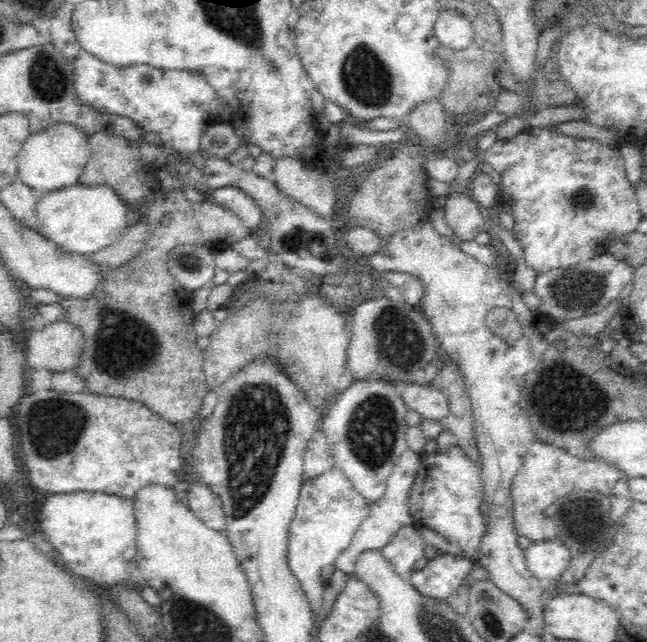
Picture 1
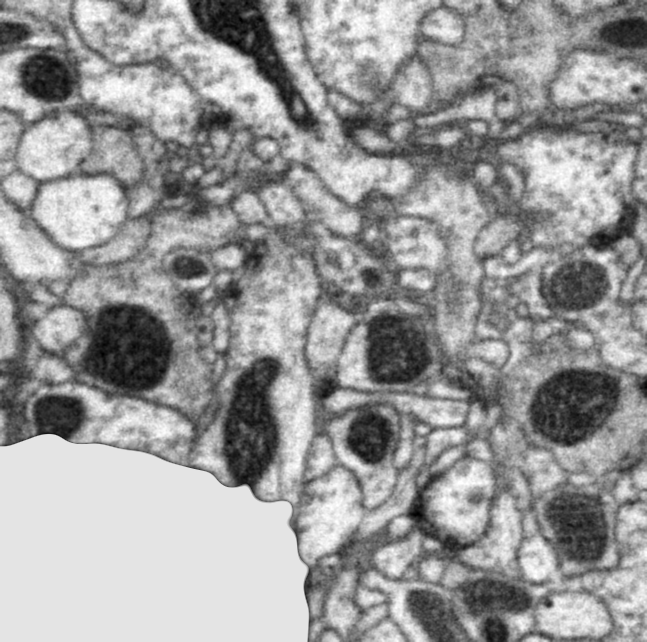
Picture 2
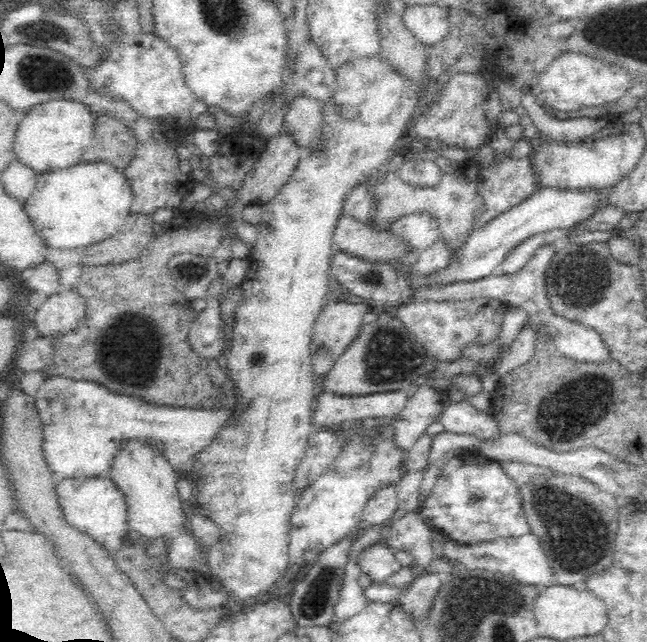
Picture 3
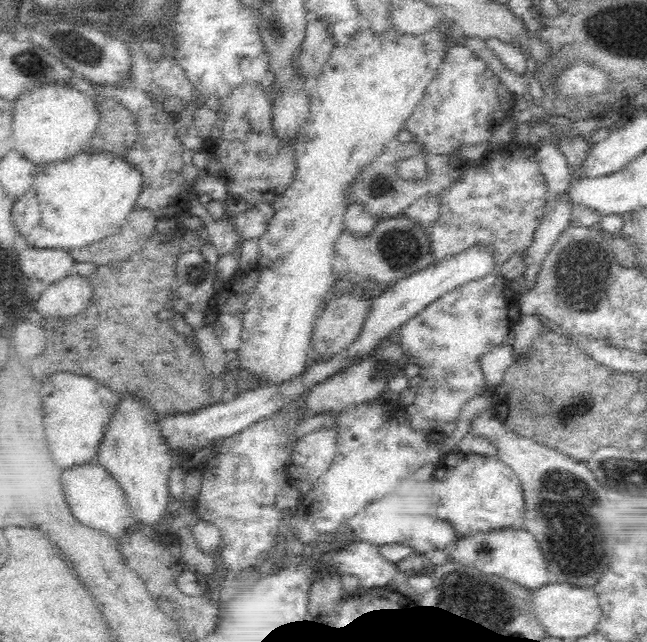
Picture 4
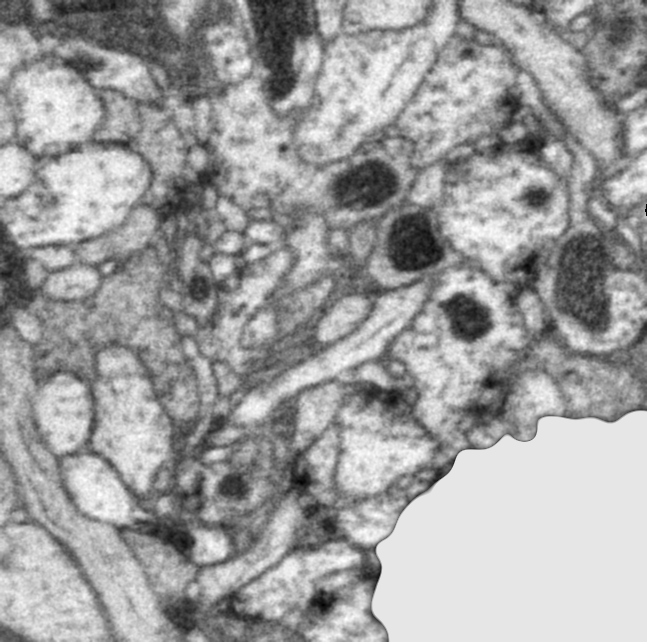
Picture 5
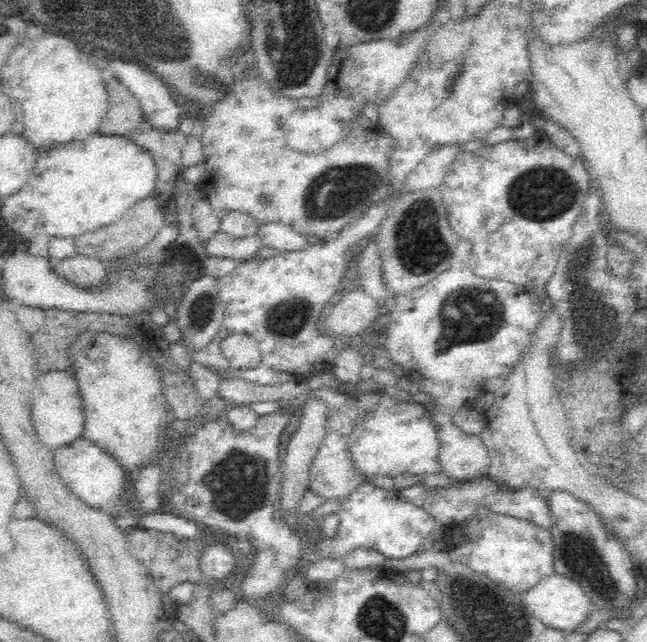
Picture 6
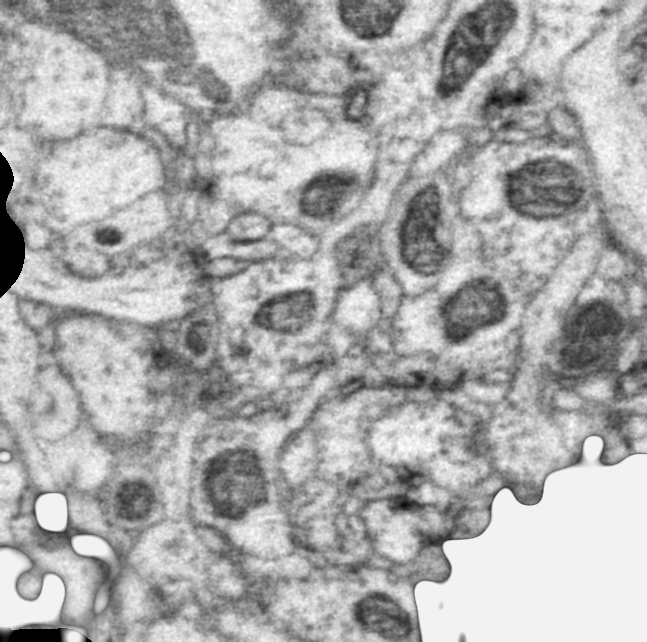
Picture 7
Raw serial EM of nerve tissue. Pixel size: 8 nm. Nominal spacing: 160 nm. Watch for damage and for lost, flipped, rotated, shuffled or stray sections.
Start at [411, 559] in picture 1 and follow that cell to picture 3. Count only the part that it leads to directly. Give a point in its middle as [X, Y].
[376, 561]

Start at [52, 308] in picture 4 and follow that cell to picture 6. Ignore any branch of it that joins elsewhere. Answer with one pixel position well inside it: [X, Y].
[84, 271]

